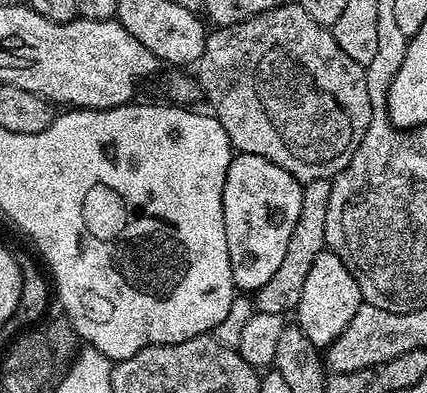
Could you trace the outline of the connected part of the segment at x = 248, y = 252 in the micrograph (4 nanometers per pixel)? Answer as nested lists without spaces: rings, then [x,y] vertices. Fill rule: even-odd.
[[[241,152],[233,155],[230,170],[226,170],[226,186],[222,202],[226,222],[226,250],[230,250],[230,270],[241,293],[255,294],[262,286],[266,286],[266,281],[278,271],[278,266],[282,266],[286,245],[290,243],[290,234],[294,234],[294,226],[302,210],[303,193],[301,181],[294,179],[286,170],[282,170],[282,166],[266,158],[258,158],[258,154]]]

